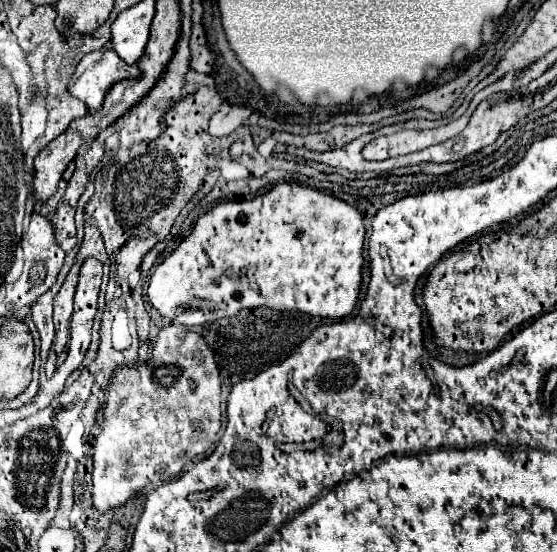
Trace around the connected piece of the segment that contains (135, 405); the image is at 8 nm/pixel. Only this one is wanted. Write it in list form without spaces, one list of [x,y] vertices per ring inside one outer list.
[[[165,326],[153,346],[147,362],[123,366],[115,372],[103,412],[103,426],[93,452],[93,504],[99,512],[119,508],[131,494],[149,484],[161,486],[183,476],[183,472],[205,458],[221,428],[221,380],[215,356],[205,338],[185,326]]]

